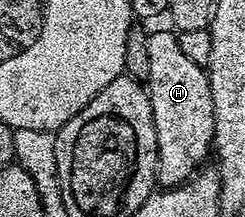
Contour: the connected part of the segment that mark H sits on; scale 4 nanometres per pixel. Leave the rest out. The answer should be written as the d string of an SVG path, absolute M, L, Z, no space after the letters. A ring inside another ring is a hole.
M166 29L148 34L147 59L151 59L151 71L147 88L155 119L157 185L165 189L176 189L177 186L192 181L198 170L208 162L205 160L208 157L210 160L215 111L208 72L187 59L187 55L183 55L177 42L178 34Z

